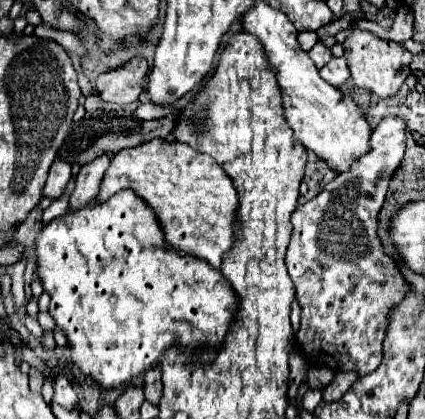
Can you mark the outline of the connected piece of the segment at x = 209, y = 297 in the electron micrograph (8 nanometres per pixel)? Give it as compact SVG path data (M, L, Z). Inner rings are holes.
M121 190L119 194L115 194L115 198L107 200L107 202L91 202L81 206L79 210L71 210L59 218L53 218L51 222L43 224L35 242L35 258L37 258L37 274L39 280L43 284L43 290L51 296L51 304L49 304L49 314L53 316L55 324L65 332L69 346L71 346L71 358L73 364L91 380L95 380L101 388L119 388L123 386L129 378L147 372L153 366L159 366L163 354L171 348L179 348L179 354L183 354L185 358L197 358L201 364L211 364L217 356L217 352L221 350L225 336L231 330L231 322L235 320L235 314L239 310L239 296L235 294L235 290L231 290L231 284L223 278L223 274L215 268L209 266L207 260L183 254L179 256L179 252L163 238L163 226L159 226L159 222L155 222L155 214L151 214L151 210L147 210L147 206L143 206L143 198L135 198L135 194L131 194L131 190Z

